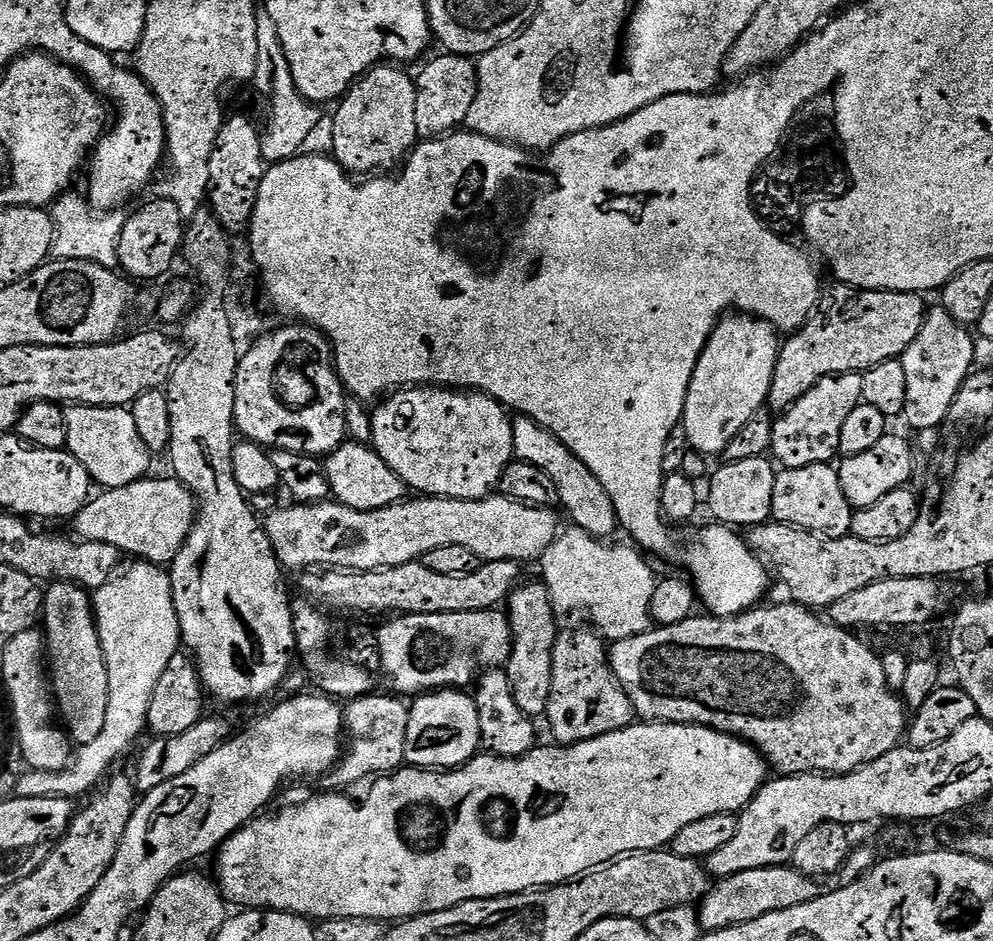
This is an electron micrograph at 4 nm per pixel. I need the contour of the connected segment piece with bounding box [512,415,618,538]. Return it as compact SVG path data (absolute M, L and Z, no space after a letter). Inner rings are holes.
M517 415L513 419L512 429L514 430L513 457L522 462L530 462L530 466L538 466L538 470L545 471L553 479L559 507L562 506L568 511L568 516L572 519L569 521L575 527L589 532L591 536L611 537L611 532L617 531L618 528L614 502L606 486L602 486L602 482L594 478L586 462L582 462L582 458L575 456L561 440L550 434L550 430L546 430L546 426L542 426L534 418Z

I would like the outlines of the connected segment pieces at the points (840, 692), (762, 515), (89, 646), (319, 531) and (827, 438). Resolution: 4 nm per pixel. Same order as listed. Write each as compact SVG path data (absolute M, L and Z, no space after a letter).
M787 602L788 604L772 604L769 608L765 606L757 606L749 608L748 611L740 613L739 616L714 616L711 614L693 614L687 620L678 622L677 624L665 624L663 626L653 627L647 632L638 634L634 638L626 638L625 640L615 641L610 648L610 659L612 661L612 672L620 680L620 685L626 690L626 694L630 698L630 702L634 706L637 717L644 722L655 722L658 724L700 724L703 728L713 728L719 732L725 732L728 736L739 736L741 740L745 740L747 744L752 745L769 765L772 764L777 769L775 770L782 776L801 776L803 772L815 772L817 774L843 774L846 772L856 772L862 766L866 766L870 762L874 762L878 758L882 758L882 754L892 752L905 739L906 736L906 705L899 695L886 682L886 673L882 671L882 662L877 653L872 653L862 641L859 640L855 631L847 628L839 628L838 625L833 624L831 620L825 618L823 615L817 614L811 608L805 608L802 604L795 602Z
M768 456L745 458L743 462L724 462L721 465L708 484L708 508L712 511L711 519L715 523L726 524L737 530L751 530L760 524L769 523L772 520L772 507L774 506L777 465Z
M67 582L49 583L43 589L43 593L42 635L46 641L46 660L50 665L50 683L55 703L71 743L76 746L89 744L94 742L94 738L98 738L98 734L102 734L102 726L106 726L106 706L110 706L110 678L104 651L100 645L100 635L96 629L94 600L79 584Z
M493 494L484 500L459 500L458 498L450 498L449 496L420 496L419 498L405 498L394 506L386 506L382 510L352 510L350 506L345 504L337 504L335 500L329 498L319 504L298 504L289 503L289 508L283 506L277 507L275 510L267 513L266 527L268 529L268 537L272 543L272 548L276 551L276 560L279 562L281 569L300 568L299 570L316 570L323 566L328 570L351 570L354 572L373 572L379 568L393 568L394 566L402 566L403 564L415 564L423 561L426 554L430 554L430 550L438 550L438 546L466 546L466 550L474 550L478 554L482 562L490 560L515 560L517 562L525 562L524 560L539 561L540 557L546 554L549 546L556 541L556 537L562 531L562 523L555 516L552 508L535 508L533 504L523 504L517 500L511 500L509 496Z
M847 372L822 378L822 382L806 390L798 402L794 402L773 419L771 455L775 463L781 469L832 464L840 456L842 426L846 417L863 399L861 373Z

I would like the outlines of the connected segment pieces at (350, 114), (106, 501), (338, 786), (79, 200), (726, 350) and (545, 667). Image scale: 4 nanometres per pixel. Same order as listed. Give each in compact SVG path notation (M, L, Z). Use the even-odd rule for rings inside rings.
M381 62L370 71L365 72L363 76L360 77L359 80L356 81L355 84L352 85L351 88L348 89L347 92L344 93L342 99L335 105L336 112L334 111L334 115L332 116L332 120L334 122L334 146L331 152L331 155L334 157L337 165L345 173L348 174L356 174L352 172L368 172L364 174L372 174L375 168L384 168L380 170L392 170L397 167L411 153L412 149L416 147L418 143L418 137L416 135L416 123L414 122L414 118L416 116L416 108L418 107L418 94L416 93L416 82L415 79L410 75L407 76L406 73L403 72L403 67L397 66L392 62Z
M145 478L130 482L130 486L109 488L89 499L76 517L75 535L81 540L106 542L121 554L128 552L149 564L171 565L172 559L182 550L186 538L192 533L198 509L196 498L185 484L175 478L152 480Z
M369 694L351 701L344 712L346 751L327 773L327 787L332 790L348 790L351 784L360 784L397 771L405 763L406 726L409 705L399 695L376 696Z
M83 195L59 196L51 205L50 215L56 224L52 256L57 260L81 260L115 269L118 264L118 242L122 238L125 213L120 210L97 211Z
M729 314L718 321L694 366L690 390L686 394L682 426L686 430L688 446L693 453L707 458L719 457L726 450L726 446L730 446L734 434L738 434L738 430L742 430L746 422L761 415L768 402L781 343L778 330L769 320L760 320L757 316L747 314Z
M537 582L537 584L521 583L508 597L506 612L507 618L512 624L512 653L508 659L506 671L510 678L510 686L514 690L514 700L518 702L518 710L522 710L527 716L543 717L548 711L548 703L550 702L552 655L554 654L554 642L558 635L558 627L556 628L558 613L556 607L552 605L547 585L543 582Z

